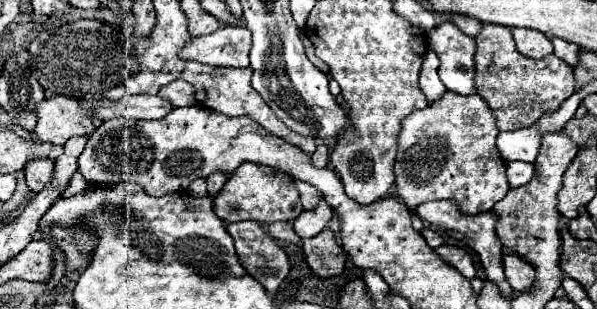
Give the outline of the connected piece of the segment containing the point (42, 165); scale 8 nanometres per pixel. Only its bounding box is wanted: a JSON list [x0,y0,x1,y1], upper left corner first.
[24,158,54,192]

